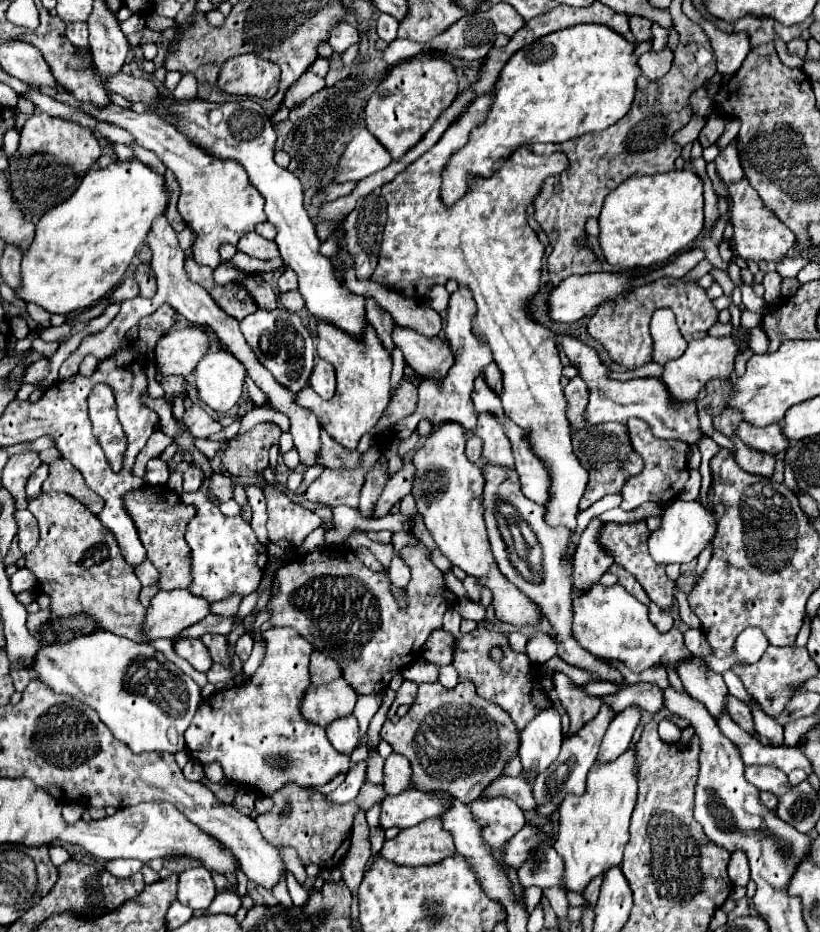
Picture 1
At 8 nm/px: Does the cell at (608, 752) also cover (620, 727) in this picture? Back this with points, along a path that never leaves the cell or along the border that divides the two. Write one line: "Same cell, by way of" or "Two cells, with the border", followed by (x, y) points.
Same cell, by way of (613, 737)

